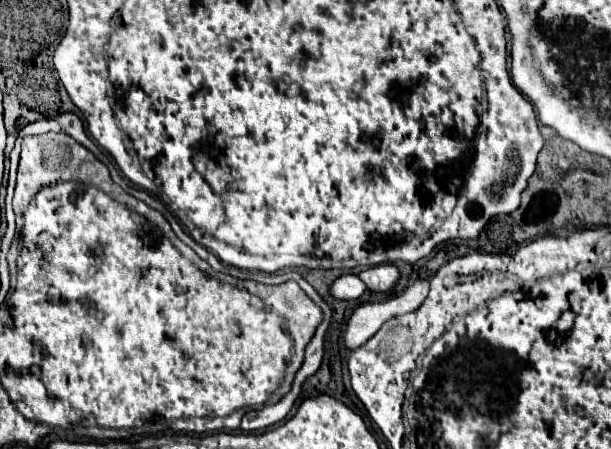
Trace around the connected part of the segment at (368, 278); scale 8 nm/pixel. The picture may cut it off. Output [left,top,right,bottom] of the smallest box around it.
[358,265,398,293]

